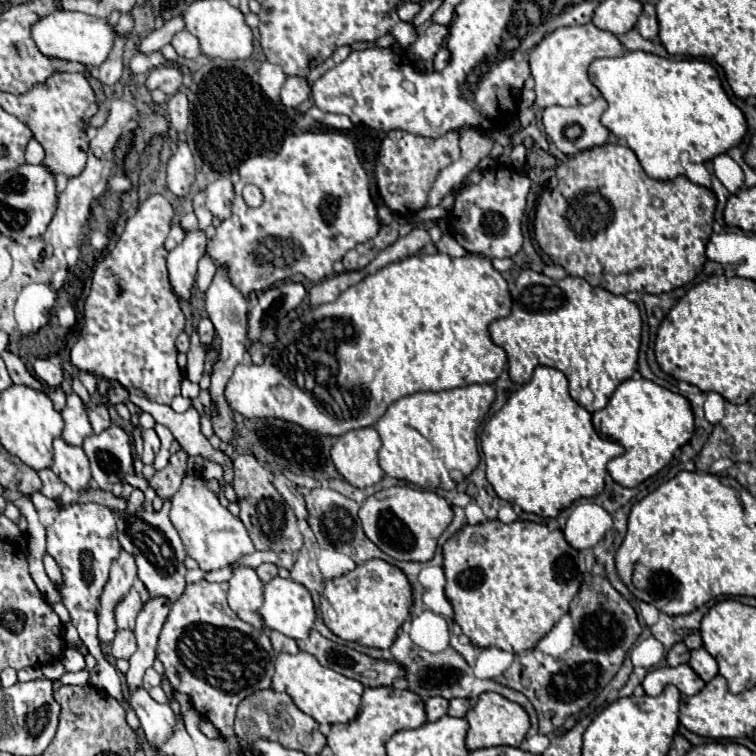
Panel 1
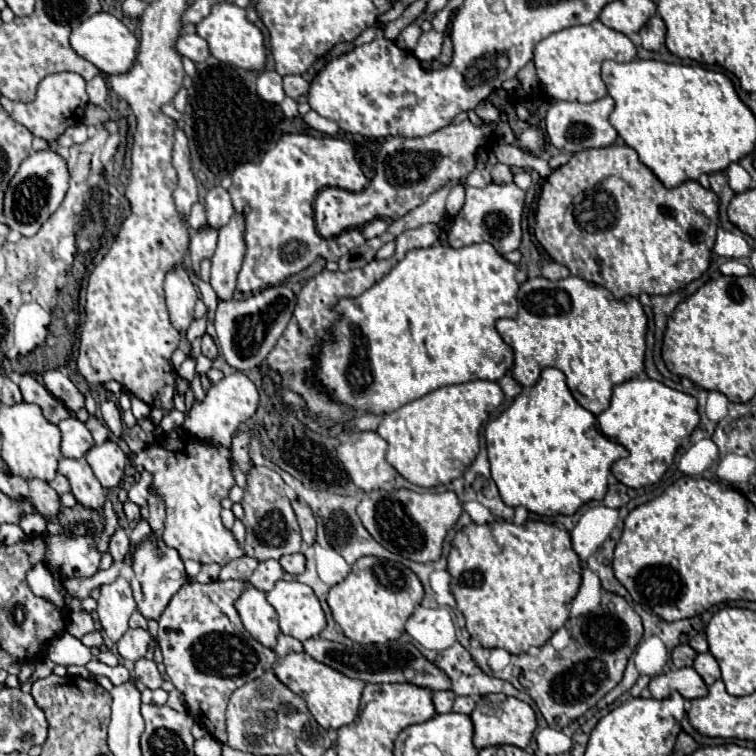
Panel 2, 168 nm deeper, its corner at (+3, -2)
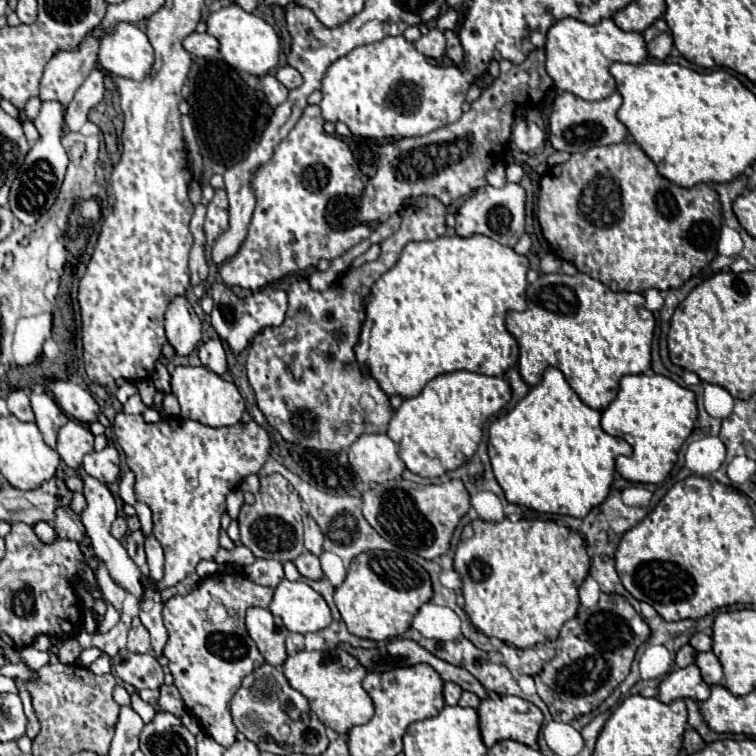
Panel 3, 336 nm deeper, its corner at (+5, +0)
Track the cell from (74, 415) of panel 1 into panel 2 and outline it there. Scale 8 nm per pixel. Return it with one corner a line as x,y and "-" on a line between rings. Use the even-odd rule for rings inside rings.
75,416
67,418
67,420
61,420
59,422
59,428
61,428
61,434
63,434
63,442
61,442
61,452
65,458
83,458
85,452
93,446
93,438
91,438
91,432
87,430
87,426
77,420

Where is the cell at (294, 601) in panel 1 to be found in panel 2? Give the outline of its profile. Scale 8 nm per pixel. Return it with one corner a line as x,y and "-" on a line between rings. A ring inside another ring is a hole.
279,580
267,594
267,602
275,608
283,634
305,642
325,628
321,604
307,584
297,580

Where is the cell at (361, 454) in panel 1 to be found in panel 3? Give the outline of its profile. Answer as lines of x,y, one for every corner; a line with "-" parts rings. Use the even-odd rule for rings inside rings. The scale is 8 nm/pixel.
363,434
347,454
353,470
363,482
387,482
399,478
405,470
399,458
399,446
387,434

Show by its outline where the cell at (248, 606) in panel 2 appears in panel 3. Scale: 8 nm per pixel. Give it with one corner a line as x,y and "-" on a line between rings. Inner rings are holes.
251,608
247,610
247,630
253,642
257,644
259,652
271,666
281,666
283,650
285,650
285,624
281,618
273,616
269,610

